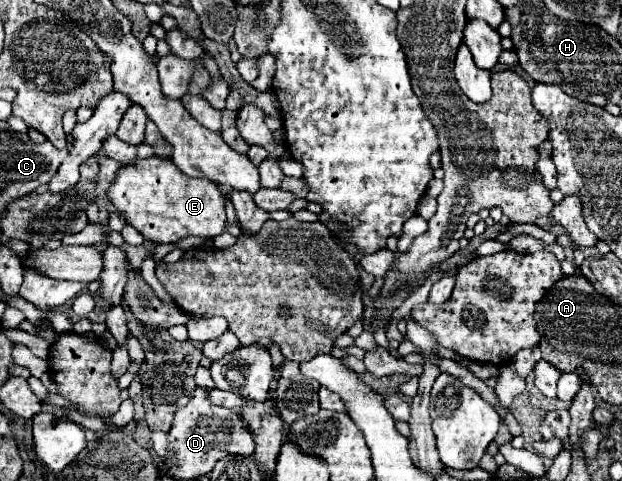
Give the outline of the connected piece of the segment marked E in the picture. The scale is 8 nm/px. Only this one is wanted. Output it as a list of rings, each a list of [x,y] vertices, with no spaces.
[[[151,156],[121,166],[107,190],[107,198],[127,224],[155,244],[171,244],[187,236],[213,238],[225,232],[225,198],[217,184],[205,178],[183,176],[169,158]]]

